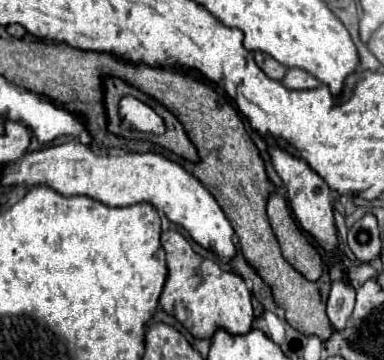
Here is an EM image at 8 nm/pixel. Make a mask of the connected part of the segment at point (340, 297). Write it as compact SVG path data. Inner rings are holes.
M334 281L332 283L332 291L330 291L330 297L328 297L328 317L330 317L330 323L334 329L342 331L352 315L352 309L354 309L354 301L356 301L356 289L350 281Z

